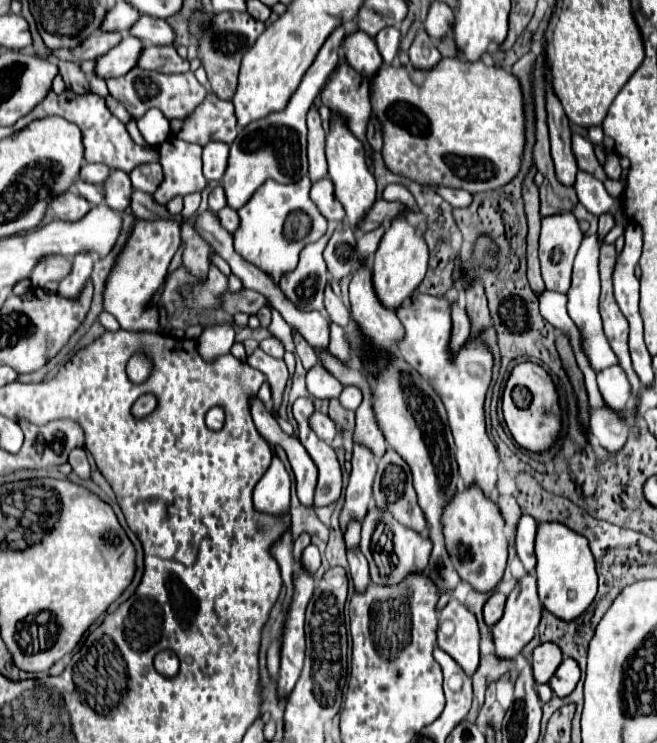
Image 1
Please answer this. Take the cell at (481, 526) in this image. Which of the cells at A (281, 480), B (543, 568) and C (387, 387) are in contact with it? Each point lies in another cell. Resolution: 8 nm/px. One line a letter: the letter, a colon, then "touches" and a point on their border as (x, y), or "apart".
A: apart
B: apart
C: touches (444, 538)

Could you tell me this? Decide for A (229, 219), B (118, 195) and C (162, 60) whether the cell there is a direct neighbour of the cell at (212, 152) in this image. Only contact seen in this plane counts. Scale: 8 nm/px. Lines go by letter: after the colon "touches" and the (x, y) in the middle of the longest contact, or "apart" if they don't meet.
A: apart
B: apart
C: apart

